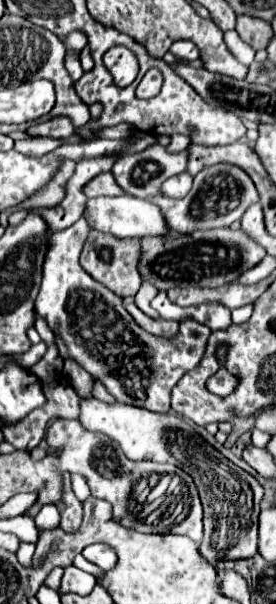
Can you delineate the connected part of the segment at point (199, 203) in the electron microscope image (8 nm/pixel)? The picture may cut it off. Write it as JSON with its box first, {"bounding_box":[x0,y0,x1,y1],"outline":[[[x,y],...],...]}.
{"bounding_box":[152,165,258,233],"outline":[[[212,165],[202,169],[196,177],[194,177],[194,185],[192,191],[182,197],[182,199],[168,199],[162,197],[162,193],[158,193],[156,197],[152,197],[152,201],[162,209],[168,227],[178,231],[178,233],[194,233],[198,229],[220,229],[220,227],[228,227],[230,223],[238,221],[244,211],[258,201],[258,191],[254,187],[254,183],[250,181],[250,177],[234,167],[234,165]]]}

